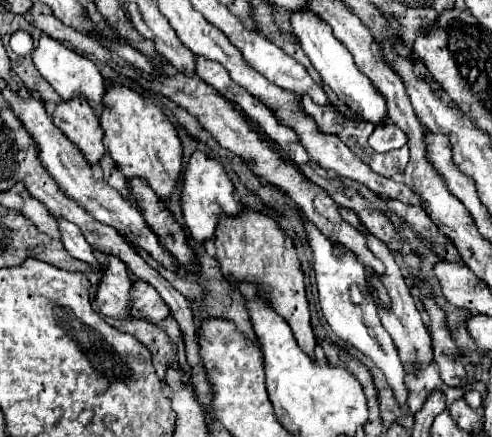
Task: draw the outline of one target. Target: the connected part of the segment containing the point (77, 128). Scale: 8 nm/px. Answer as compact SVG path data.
M72 98L56 104L54 108L54 124L76 144L80 146L82 154L90 164L96 164L104 154L102 136L104 130L100 128L100 118L94 108L82 100Z

